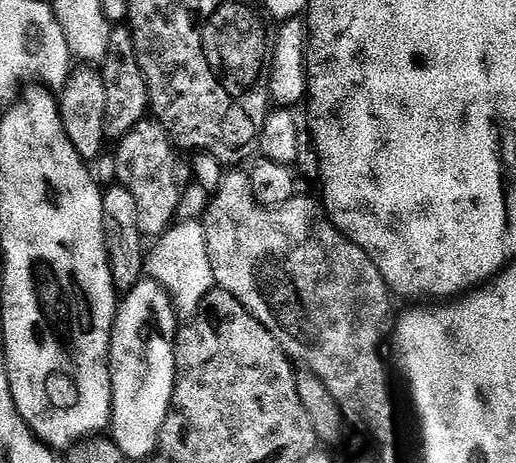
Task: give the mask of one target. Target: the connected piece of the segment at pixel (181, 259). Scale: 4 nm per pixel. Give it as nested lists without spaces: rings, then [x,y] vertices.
[[[200,220],[177,221],[153,244],[145,255],[145,275],[163,286],[172,300],[177,319],[187,322],[199,313],[206,294],[216,285],[204,223]]]

